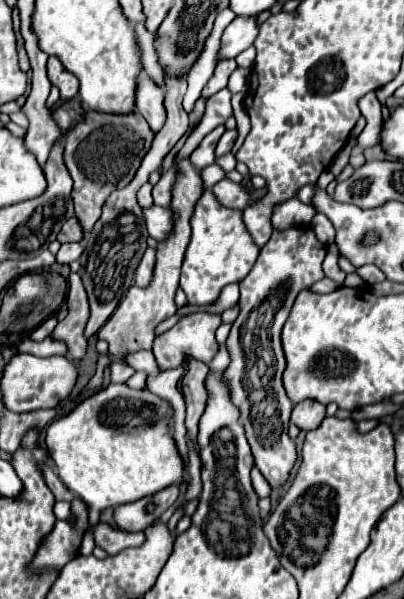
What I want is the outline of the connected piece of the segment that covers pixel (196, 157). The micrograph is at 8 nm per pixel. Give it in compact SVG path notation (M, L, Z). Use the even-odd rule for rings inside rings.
M216 126L210 134L204 136L204 140L202 140L202 142L198 144L198 148L192 152L190 162L192 162L198 170L202 170L202 168L206 168L206 166L210 166L210 164L216 162L214 150L216 150L216 144L218 144L220 136L224 134L224 130L226 130L224 126Z

